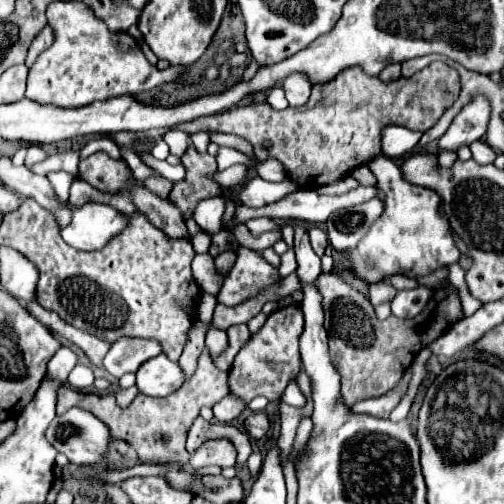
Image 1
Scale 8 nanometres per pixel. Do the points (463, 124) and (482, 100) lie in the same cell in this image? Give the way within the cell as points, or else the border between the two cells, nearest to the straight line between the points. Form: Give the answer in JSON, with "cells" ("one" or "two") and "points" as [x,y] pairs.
{"cells":"one","points":[[460,121]]}

